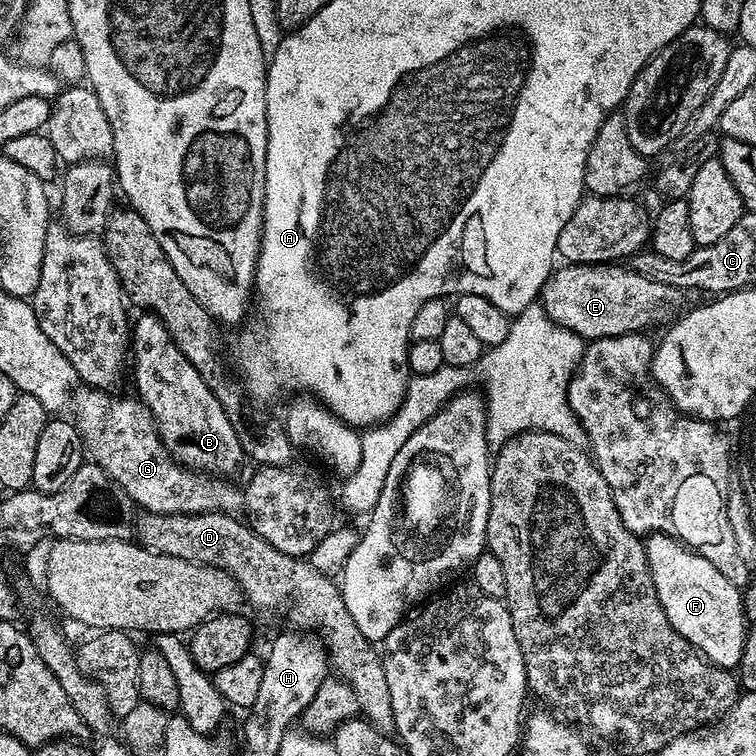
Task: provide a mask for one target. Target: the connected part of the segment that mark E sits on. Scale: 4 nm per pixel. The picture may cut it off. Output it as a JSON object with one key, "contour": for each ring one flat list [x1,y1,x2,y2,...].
{"contour":[[567,263,560,267,553,271,543,288,540,289,539,303,543,304,549,320,578,334,586,342,643,331,644,327,661,316,668,296,670,296,670,290,662,286,661,283,650,282,644,275,638,275,631,268,620,264]]}

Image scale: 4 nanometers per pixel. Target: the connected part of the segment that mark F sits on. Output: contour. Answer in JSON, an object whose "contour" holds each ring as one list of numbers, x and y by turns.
{"contour":[[649,535,644,553,648,556,650,574,666,610,666,618,670,618,670,626,674,626,674,630,678,630,678,634,682,634,682,638,686,638,686,642,709,664,727,670,735,669,742,658,746,631,741,589,729,582,712,565,709,557,685,548,675,536]]}

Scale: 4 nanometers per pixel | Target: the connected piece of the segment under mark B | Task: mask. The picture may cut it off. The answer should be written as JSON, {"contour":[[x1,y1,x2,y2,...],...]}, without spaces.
{"contour":[[140,314,140,317,135,317,134,327,130,332,130,350,136,356,136,392,140,395,140,400,145,404,147,415,151,416,156,422,156,428,160,431,160,443,164,445,165,450,172,455,172,459,183,464,185,468,215,476,217,478,232,478,232,475,240,468,240,463,245,463,246,457,242,450,242,442,238,442,238,433,236,428,230,422,230,418,226,418,226,410,222,410,222,402,218,402,218,398,214,398,214,394,210,390,210,386,206,386,206,382,202,378,202,374,190,362,190,358,186,358,186,354,182,354,182,350,178,350,178,346,174,342,174,338,170,338,170,330,166,330,166,326,156,316,151,314]]}

